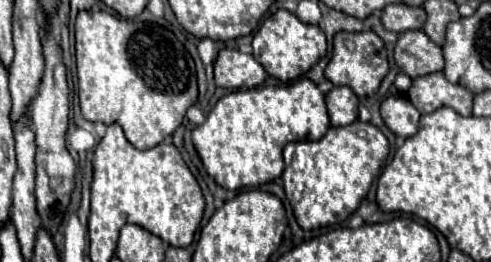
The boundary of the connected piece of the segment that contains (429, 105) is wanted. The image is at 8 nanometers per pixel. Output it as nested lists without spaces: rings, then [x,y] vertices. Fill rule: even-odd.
[[[443,72],[415,78],[411,88],[407,90],[407,96],[421,114],[431,114],[441,106],[449,106],[461,116],[471,114],[473,92],[465,90],[463,86],[451,84]]]

